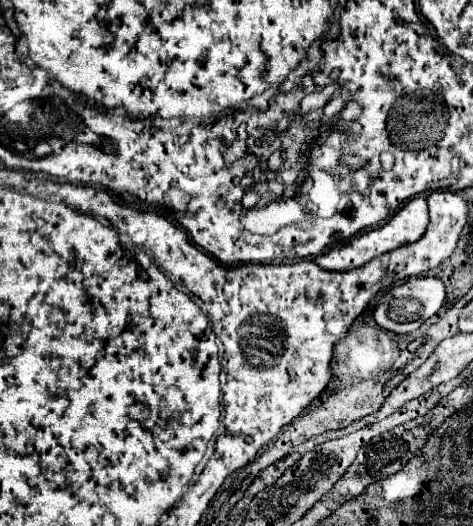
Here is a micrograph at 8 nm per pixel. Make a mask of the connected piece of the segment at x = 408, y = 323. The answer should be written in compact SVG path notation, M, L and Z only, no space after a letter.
M410 277L402 285L394 285L384 293L382 301L374 307L372 317L386 331L410 333L410 331L420 329L420 325L426 319L436 315L444 303L444 299L446 299L446 287L440 279L436 279L436 277Z

